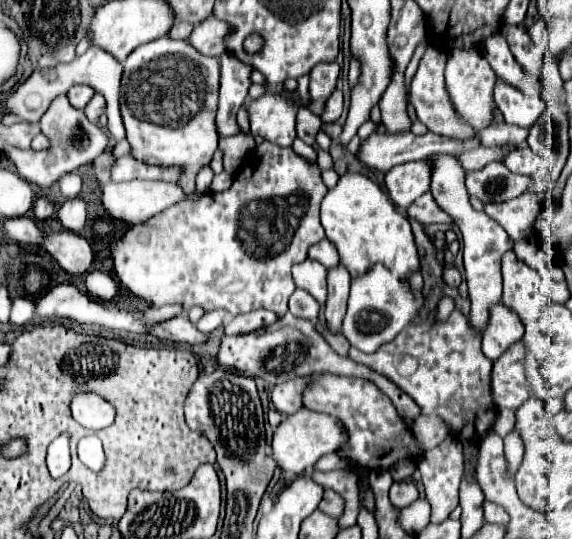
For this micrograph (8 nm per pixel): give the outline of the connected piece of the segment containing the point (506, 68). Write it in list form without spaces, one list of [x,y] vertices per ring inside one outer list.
[[[502,33],[492,35],[484,43],[482,51],[484,51],[484,57],[488,59],[490,67],[494,69],[494,73],[502,81],[512,83],[512,87],[518,87],[518,91],[522,91],[524,95],[542,97],[542,81],[540,81],[540,77],[530,79],[530,75],[526,75],[526,71],[522,71],[522,67],[518,67],[518,61],[514,61],[514,55],[510,55],[508,43],[506,43]]]

